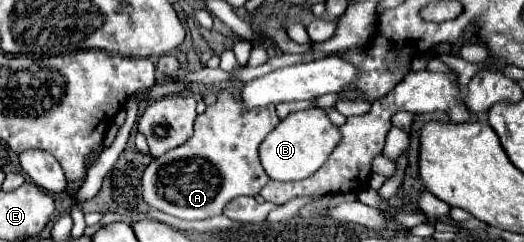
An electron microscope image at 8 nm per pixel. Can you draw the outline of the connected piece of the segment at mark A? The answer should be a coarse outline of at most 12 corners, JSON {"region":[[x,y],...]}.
{"region":[[221,91],[149,163],[143,199],[195,221],[269,181],[275,107]]}

